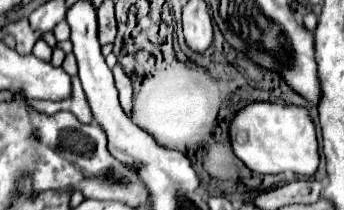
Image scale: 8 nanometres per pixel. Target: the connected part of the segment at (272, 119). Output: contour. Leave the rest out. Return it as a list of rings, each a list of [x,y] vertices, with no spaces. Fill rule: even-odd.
[[[252,103],[236,113],[230,123],[230,139],[238,159],[256,173],[284,173],[292,171],[302,177],[312,177],[320,165],[318,139],[314,121],[304,107],[276,105],[276,103]]]

